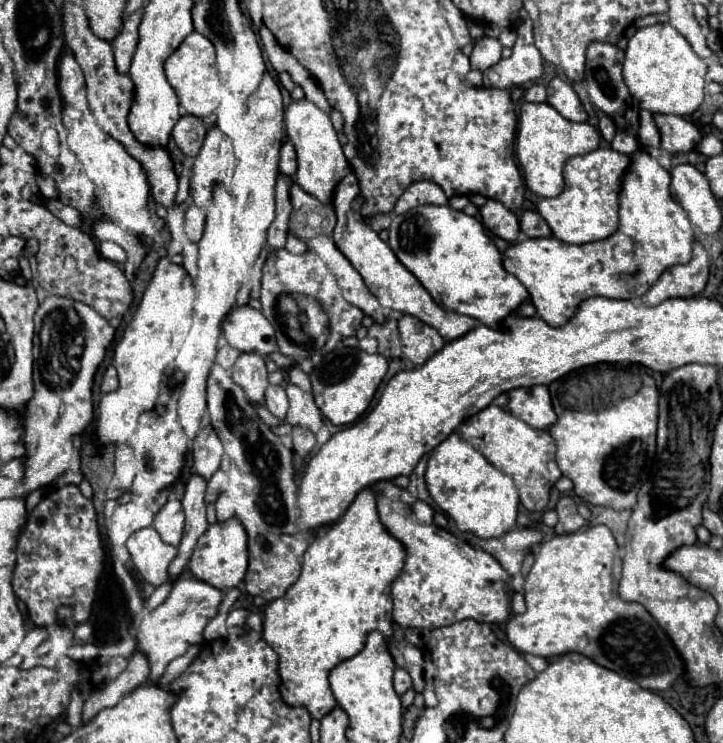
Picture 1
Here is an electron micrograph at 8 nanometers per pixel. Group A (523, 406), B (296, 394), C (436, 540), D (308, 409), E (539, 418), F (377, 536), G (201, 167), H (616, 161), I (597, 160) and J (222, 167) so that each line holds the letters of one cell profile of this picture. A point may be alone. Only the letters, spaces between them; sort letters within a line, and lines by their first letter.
A E
B D
C
F
G J
H I

